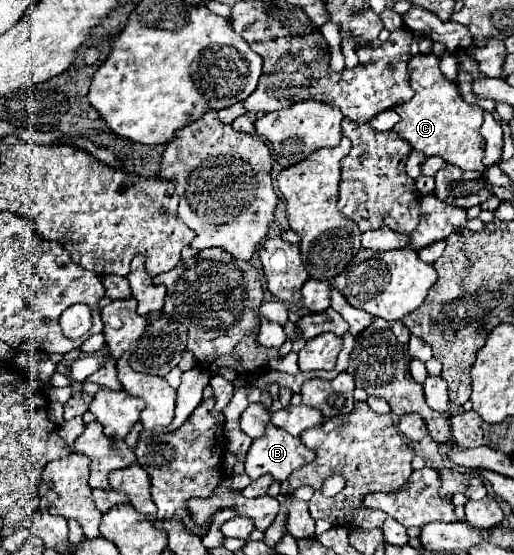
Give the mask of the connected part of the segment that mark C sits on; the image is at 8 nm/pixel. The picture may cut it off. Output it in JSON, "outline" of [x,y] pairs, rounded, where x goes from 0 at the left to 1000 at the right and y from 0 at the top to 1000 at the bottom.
{"outline":[[[809,97],[794,108],[798,155],[805,159],[805,177],[770,191],[778,220],[767,227],[778,249],[786,249],[805,270],[825,274],[829,281],[860,281],[872,295],[883,295],[899,306],[942,310],[942,252],[934,245],[942,198],[926,187],[903,184],[895,173],[891,151],[864,141],[852,123],[852,101],[844,97]]]}

